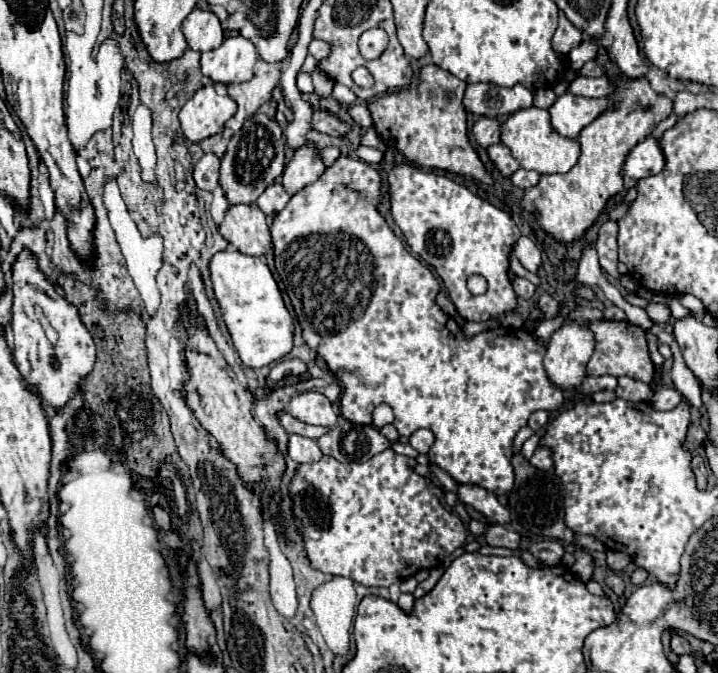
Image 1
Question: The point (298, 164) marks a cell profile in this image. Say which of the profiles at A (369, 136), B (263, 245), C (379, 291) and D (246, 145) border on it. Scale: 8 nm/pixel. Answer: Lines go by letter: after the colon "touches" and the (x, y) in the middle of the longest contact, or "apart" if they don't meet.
A: apart
B: apart
C: touches (309, 184)
D: touches (283, 168)

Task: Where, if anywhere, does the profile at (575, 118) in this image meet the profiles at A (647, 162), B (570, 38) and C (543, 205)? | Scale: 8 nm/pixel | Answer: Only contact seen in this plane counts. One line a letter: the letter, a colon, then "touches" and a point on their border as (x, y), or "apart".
A: apart
B: apart
C: touches (598, 116)

